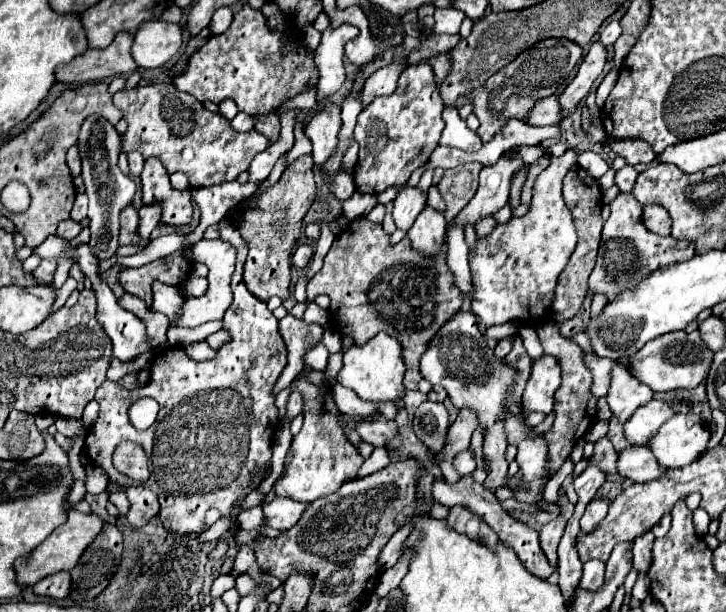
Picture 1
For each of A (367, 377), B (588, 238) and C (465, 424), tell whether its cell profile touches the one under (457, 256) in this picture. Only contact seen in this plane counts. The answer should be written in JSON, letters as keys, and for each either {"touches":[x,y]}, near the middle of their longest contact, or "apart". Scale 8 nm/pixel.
{"A":"apart","B":"apart","C":"apart"}

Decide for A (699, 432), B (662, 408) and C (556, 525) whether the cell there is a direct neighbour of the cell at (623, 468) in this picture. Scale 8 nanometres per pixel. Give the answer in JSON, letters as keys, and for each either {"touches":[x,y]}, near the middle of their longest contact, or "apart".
{"A":{"touches":[655,459]},"B":{"touches":[638,445]},"C":"apart"}

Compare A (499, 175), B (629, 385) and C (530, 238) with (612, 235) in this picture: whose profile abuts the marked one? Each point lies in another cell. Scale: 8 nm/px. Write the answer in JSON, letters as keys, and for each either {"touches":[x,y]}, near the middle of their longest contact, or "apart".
{"A":"apart","B":"apart","C":"apart"}

